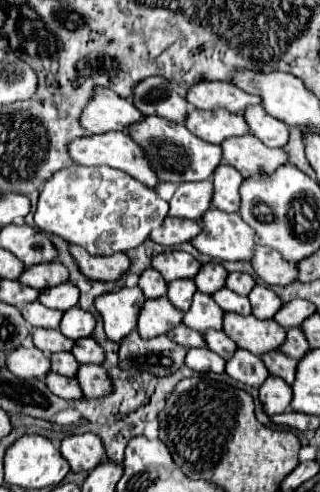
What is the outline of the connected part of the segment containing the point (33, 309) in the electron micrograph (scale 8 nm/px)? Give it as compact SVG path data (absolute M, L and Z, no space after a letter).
M41 302L25 304L21 314L33 328L59 328L59 322L63 318L61 310L45 308Z

